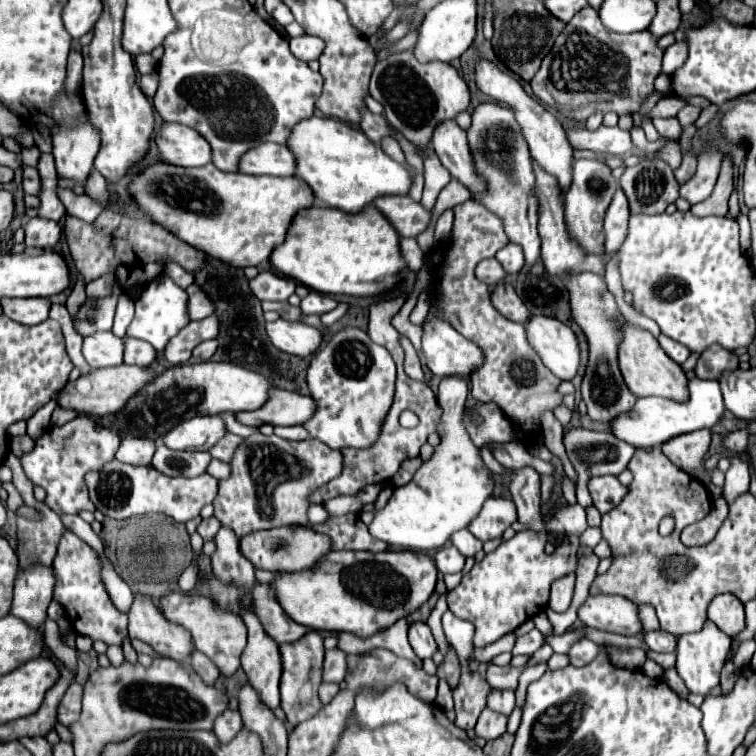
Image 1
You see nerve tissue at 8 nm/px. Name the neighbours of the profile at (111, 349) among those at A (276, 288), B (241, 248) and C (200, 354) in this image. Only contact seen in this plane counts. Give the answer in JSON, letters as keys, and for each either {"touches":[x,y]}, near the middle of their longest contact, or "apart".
{"A":"apart","B":"apart","C":"apart"}

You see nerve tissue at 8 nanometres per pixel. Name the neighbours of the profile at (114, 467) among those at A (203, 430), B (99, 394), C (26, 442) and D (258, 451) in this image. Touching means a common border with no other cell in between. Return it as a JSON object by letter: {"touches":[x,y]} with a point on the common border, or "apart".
{"A":"apart","B":"apart","C":"apart","D":{"touches":[216,492]}}

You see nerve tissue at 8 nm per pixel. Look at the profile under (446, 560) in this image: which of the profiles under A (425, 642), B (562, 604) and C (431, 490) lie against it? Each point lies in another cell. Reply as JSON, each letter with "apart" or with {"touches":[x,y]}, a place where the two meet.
{"A":"apart","B":"apart","C":{"touches":[441,547]}}

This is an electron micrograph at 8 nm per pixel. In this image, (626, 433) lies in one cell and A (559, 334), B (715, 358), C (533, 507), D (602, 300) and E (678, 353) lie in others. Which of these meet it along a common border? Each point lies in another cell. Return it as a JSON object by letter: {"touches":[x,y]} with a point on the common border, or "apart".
{"A":"apart","B":{"touches":[707,379]},"C":"apart","D":{"touches":[625,414]},"E":"apart"}

